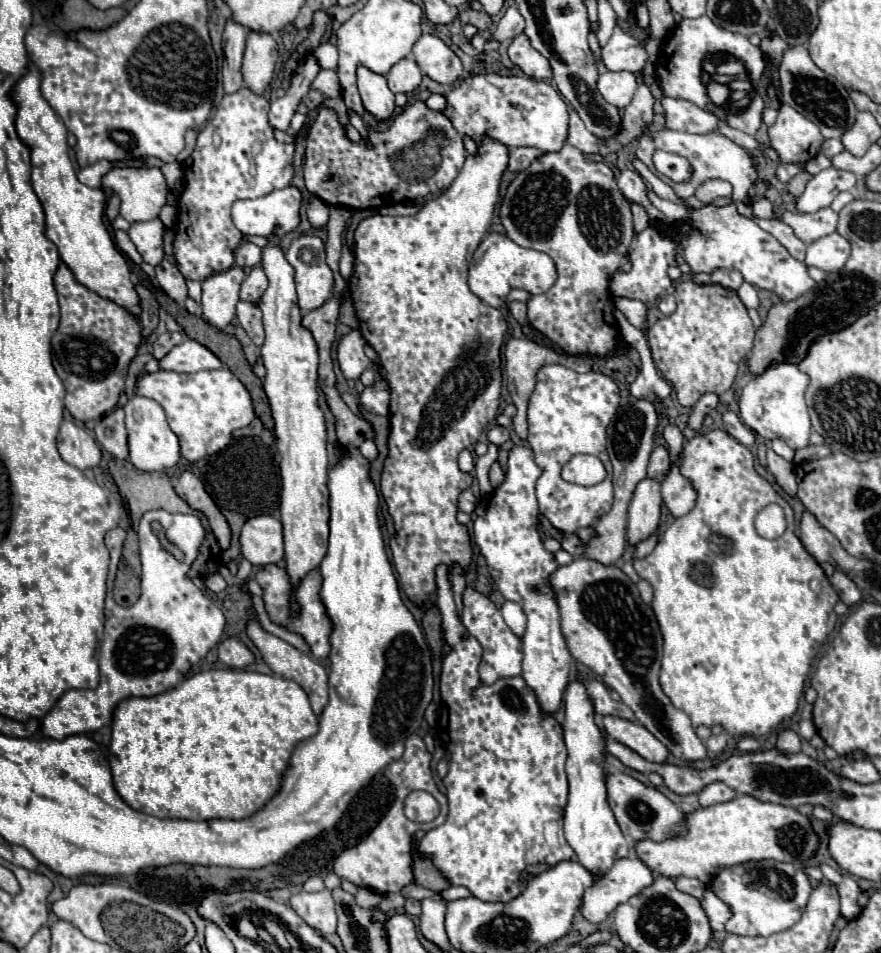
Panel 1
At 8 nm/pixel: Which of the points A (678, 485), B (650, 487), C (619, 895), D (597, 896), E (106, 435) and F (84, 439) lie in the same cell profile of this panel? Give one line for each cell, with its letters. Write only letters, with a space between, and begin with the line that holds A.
A
B
C D
E
F

